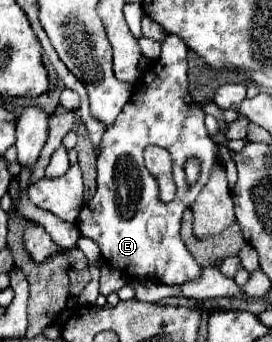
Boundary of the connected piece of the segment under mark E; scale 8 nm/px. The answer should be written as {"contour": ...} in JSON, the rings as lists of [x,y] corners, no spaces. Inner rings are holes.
{"contour":[[[168,35],[162,41],[160,59],[150,63],[142,79],[134,83],[130,101],[102,135],[98,145],[98,189],[92,201],[82,207],[76,221],[80,235],[98,243],[106,263],[122,269],[126,277],[178,287],[196,281],[202,273],[202,267],[180,237],[180,221],[182,213],[208,183],[212,165],[218,161],[218,145],[204,127],[204,113],[188,93],[186,53],[184,41],[178,35]],[[148,145],[164,147],[172,155],[176,197],[170,203],[158,199],[158,185],[144,167],[142,151]],[[188,157],[198,157],[202,161],[202,175],[194,187],[186,185],[184,161]]]}

